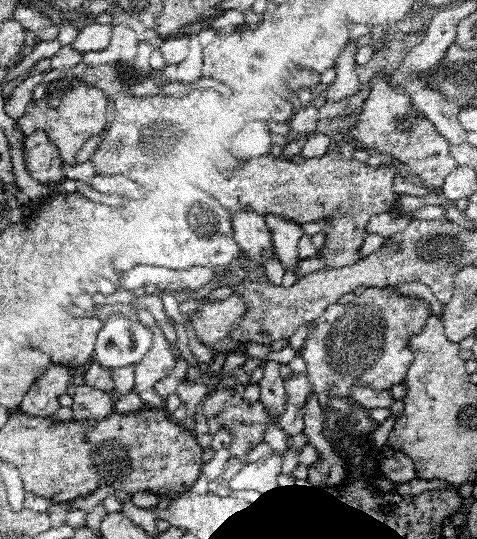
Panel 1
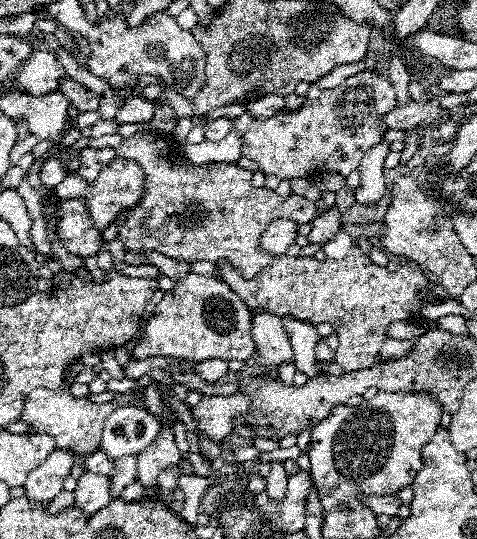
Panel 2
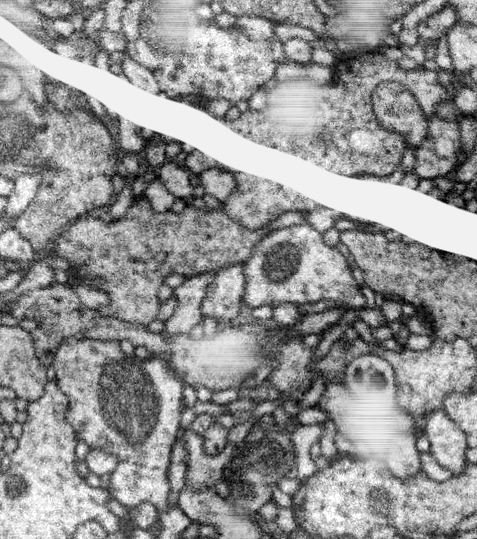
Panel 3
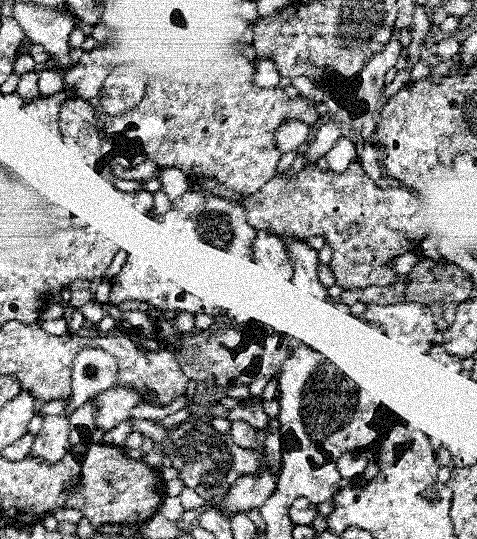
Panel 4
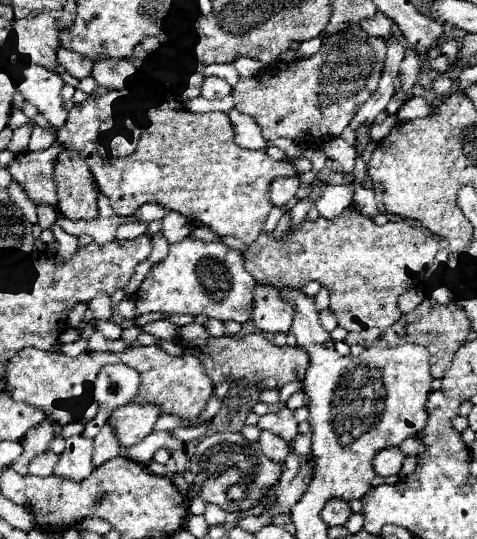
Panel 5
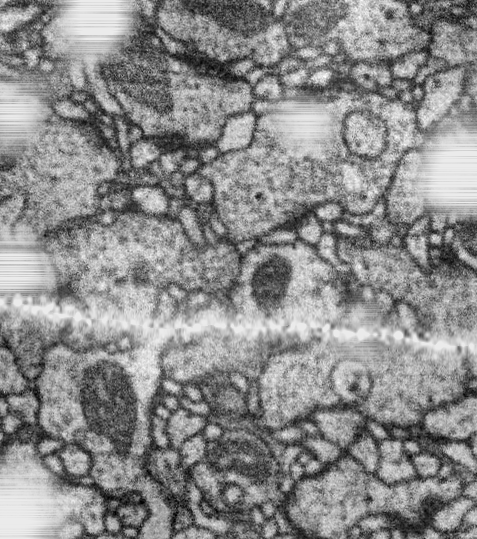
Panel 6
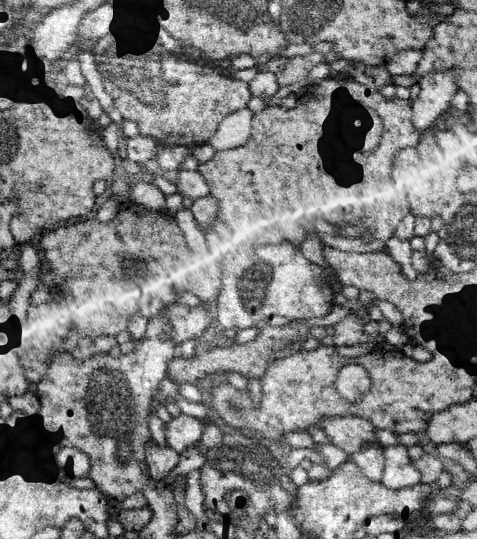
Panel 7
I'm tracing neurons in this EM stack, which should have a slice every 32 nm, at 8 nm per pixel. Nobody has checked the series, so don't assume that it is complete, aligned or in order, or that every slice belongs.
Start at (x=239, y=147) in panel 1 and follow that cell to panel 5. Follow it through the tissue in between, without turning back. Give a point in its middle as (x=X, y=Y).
(x=283, y=190)

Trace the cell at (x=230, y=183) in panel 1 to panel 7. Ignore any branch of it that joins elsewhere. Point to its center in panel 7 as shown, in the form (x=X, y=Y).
(x=114, y=272)

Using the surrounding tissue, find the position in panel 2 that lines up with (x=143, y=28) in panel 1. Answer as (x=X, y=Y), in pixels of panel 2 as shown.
(x=184, y=104)

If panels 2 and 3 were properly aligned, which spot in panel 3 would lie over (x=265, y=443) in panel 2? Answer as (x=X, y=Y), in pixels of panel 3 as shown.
(x=229, y=396)

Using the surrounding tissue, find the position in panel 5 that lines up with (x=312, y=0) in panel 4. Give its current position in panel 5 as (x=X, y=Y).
(x=291, y=61)

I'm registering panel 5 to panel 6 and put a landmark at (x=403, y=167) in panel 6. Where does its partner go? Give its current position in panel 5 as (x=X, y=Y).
(x=82, y=167)

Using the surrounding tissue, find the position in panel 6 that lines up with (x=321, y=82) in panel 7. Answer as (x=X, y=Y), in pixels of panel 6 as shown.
(x=324, y=85)

